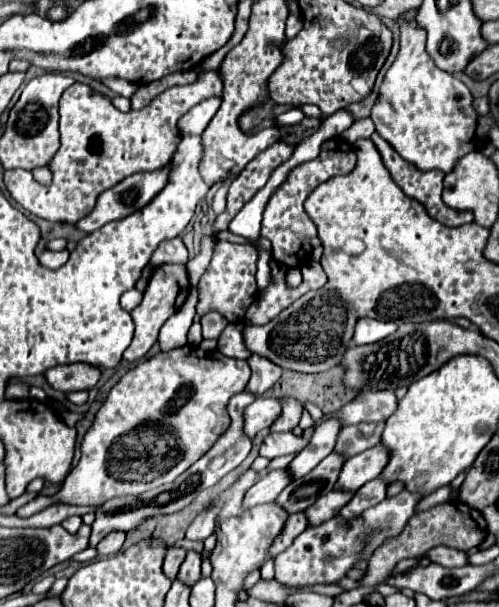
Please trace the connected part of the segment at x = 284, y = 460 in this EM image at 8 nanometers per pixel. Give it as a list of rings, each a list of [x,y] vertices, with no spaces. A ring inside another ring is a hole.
[[[284,455],[276,457],[276,459],[272,459],[272,461],[270,461],[270,465],[268,465],[264,471],[260,471],[260,473],[258,473],[258,479],[262,479],[264,475],[268,475],[268,473],[270,473],[270,471],[274,471],[274,469],[286,468],[293,458],[294,455]]]

